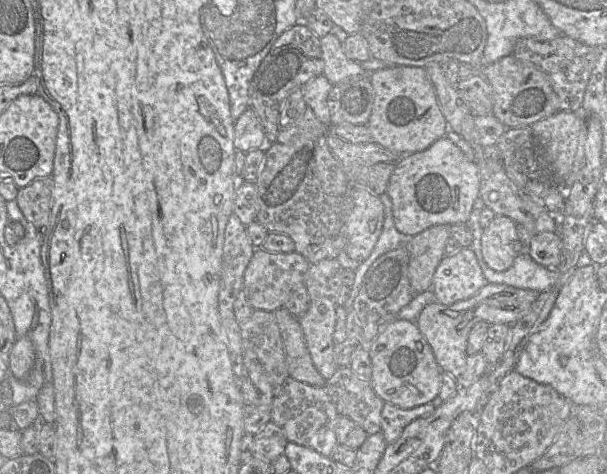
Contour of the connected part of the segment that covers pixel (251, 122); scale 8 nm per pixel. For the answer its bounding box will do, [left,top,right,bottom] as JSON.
[234,109,265,153]

